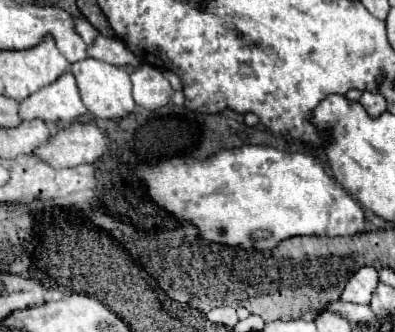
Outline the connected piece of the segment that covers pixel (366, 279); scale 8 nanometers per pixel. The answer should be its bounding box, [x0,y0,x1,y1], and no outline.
[340,267,378,303]

